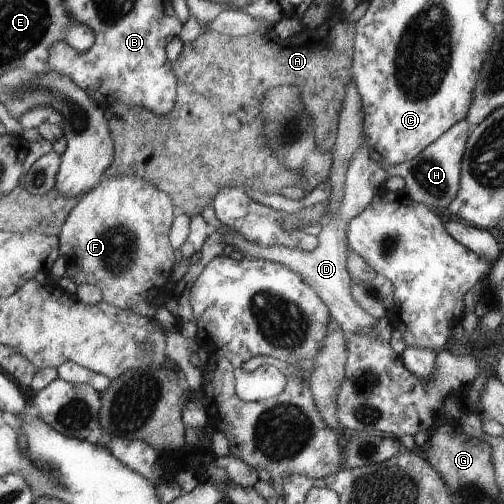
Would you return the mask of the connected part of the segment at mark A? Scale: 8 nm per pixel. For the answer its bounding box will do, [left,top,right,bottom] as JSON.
[105,9,355,217]

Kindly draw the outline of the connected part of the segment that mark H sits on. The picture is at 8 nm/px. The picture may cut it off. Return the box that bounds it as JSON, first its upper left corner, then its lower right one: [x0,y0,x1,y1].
[388,118,472,211]

